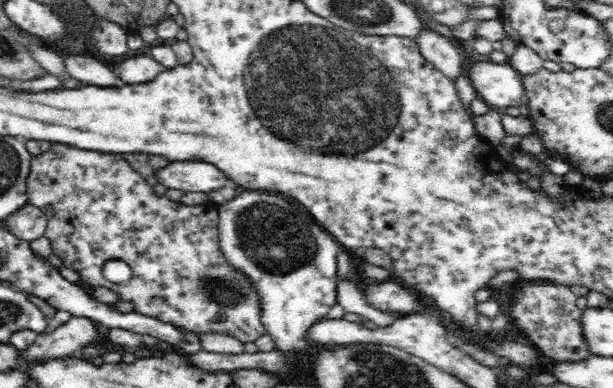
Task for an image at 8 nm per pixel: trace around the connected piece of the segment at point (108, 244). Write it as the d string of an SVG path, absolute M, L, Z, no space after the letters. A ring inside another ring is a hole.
M54 142L50 149L42 154L34 155L31 160L30 172L27 179L27 202L30 205L37 206L46 215L47 229L45 237L50 240L52 254L58 256L62 260L61 264L78 273L78 282L89 288L102 286L116 293L118 300L128 302L132 305L132 311L146 317L158 319L166 324L174 325L182 331L196 333L197 335L205 335L208 333L218 333L224 335L235 336L243 343L255 343L258 338L267 334L264 323L261 319L261 298L254 286L253 280L250 280L241 270L234 268L222 252L220 246L218 225L219 225L219 208L220 205L214 201L206 201L205 203L188 206L180 201L174 201L166 197L166 195L157 195L154 186L150 185L133 166L123 157L124 154L108 154L98 152L96 150L84 150L76 146ZM109 260L122 260L128 264L132 271L130 280L126 282L110 282L104 278L102 268Z

